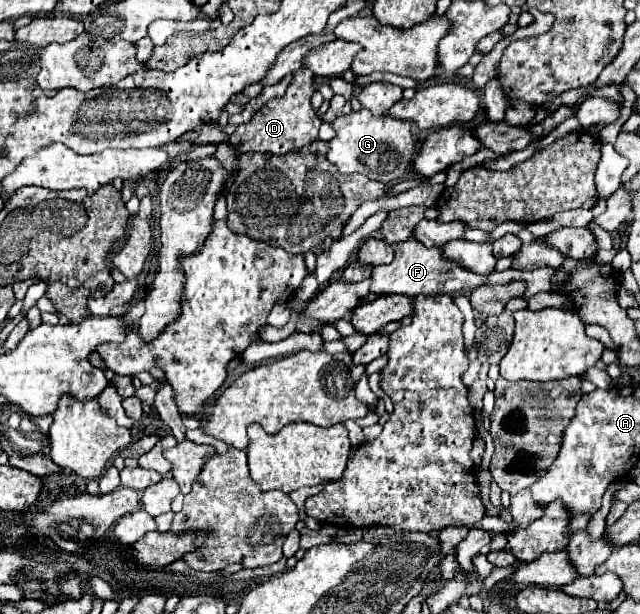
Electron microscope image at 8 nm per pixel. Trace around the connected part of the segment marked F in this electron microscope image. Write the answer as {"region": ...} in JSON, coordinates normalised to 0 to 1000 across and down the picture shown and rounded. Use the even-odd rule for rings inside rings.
{"region":[[[648,386],[636,389],[636,393],[623,393],[614,399],[617,406],[617,422],[608,432],[595,432],[583,438],[583,461],[580,461],[580,474],[583,477],[627,477],[627,480],[677,480],[677,477],[714,477],[723,471],[742,471],[748,464],[786,464],[795,461],[802,454],[817,454],[823,458],[823,474],[817,484],[830,484],[842,474],[861,474],[858,454],[867,445],[864,438],[852,435],[852,438],[833,438],[833,441],[814,441],[806,438],[792,438],[789,441],[770,441],[766,448],[742,448],[730,438],[723,438],[720,432],[711,432],[708,425],[698,425],[698,419],[692,419],[692,406],[689,402],[664,402],[658,393],[648,393]]]}

